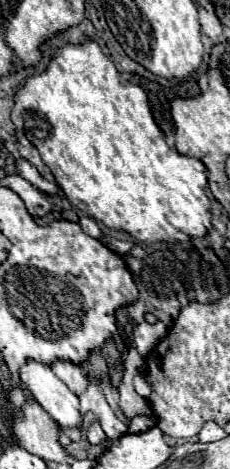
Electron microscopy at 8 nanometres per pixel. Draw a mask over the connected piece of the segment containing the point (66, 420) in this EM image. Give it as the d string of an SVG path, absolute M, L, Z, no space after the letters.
M29 361L21 369L21 379L33 393L35 401L43 405L61 427L81 429L83 415L79 409L79 397L51 371L49 365Z

